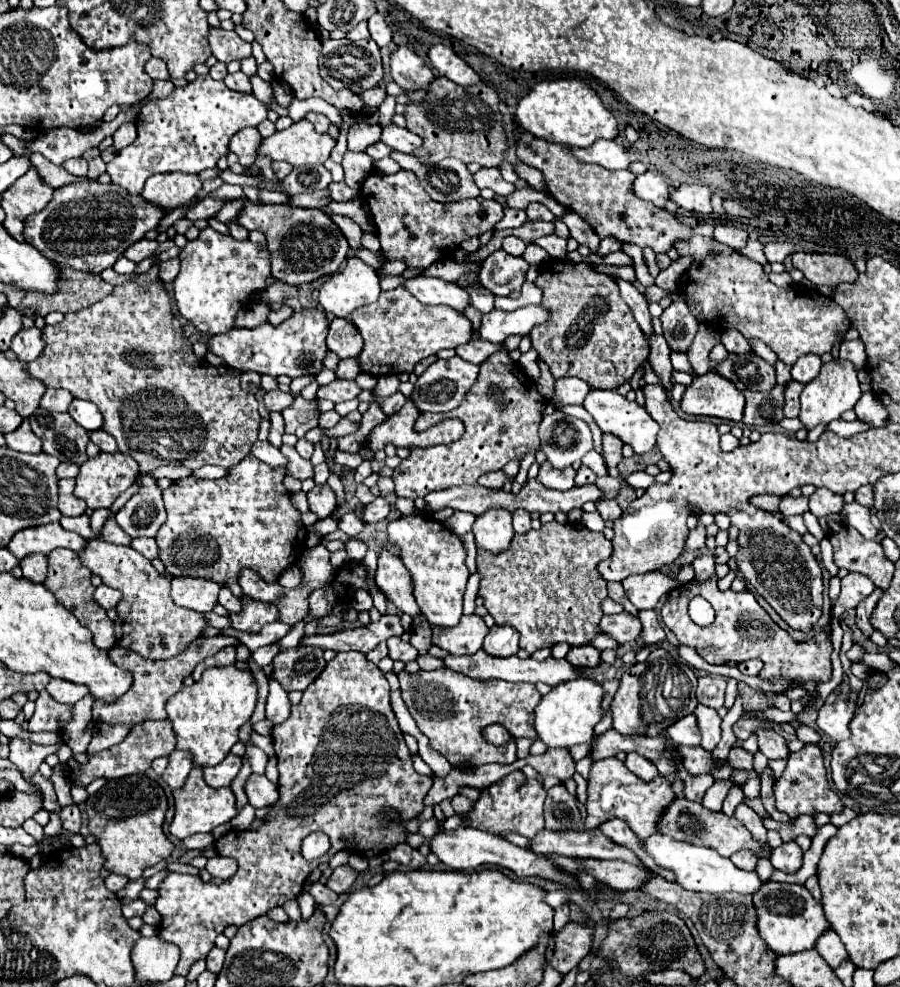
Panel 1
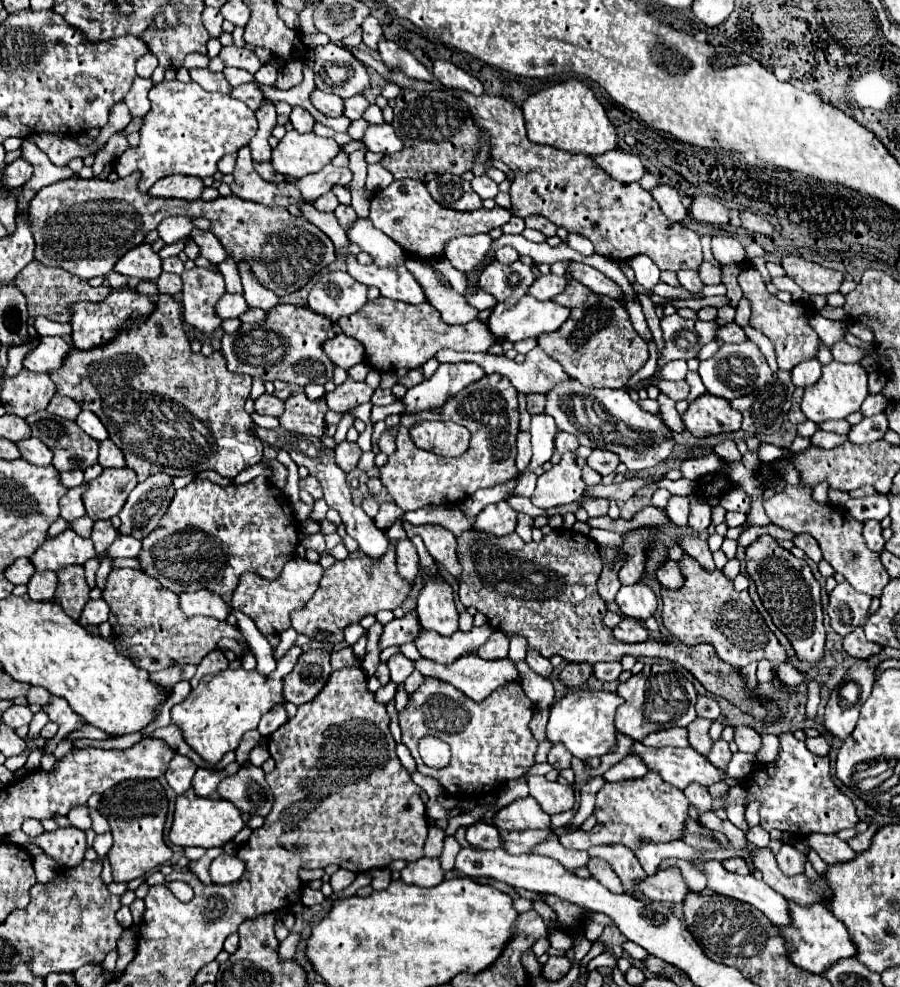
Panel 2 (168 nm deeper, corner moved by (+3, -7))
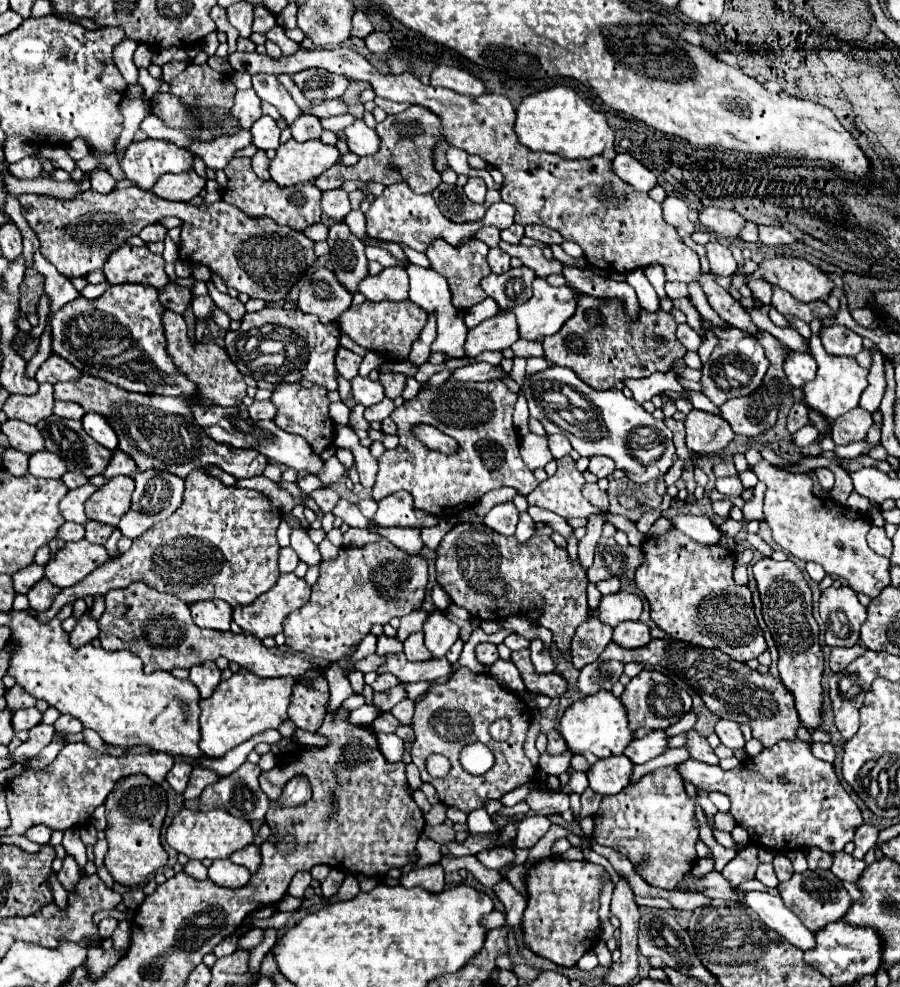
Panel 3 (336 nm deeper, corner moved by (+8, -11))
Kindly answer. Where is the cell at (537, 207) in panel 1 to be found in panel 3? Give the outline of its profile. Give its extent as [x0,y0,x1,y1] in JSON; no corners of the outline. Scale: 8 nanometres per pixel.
[526,226,562,246]

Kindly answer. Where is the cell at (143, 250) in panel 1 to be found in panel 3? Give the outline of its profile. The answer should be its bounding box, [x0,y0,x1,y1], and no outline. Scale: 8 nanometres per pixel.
[102,244,170,290]

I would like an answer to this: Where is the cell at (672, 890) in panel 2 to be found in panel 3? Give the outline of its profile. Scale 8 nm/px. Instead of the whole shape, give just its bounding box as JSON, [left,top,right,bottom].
[684,872,744,902]

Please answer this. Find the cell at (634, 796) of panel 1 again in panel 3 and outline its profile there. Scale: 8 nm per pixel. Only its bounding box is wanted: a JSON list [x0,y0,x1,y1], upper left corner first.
[594,766,700,890]

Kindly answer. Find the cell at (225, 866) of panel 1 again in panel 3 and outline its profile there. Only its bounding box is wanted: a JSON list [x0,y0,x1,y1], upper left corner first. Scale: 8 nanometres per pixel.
[208,860,250,888]

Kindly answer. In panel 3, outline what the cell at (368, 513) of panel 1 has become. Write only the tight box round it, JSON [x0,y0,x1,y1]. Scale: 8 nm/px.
[374,492,438,528]

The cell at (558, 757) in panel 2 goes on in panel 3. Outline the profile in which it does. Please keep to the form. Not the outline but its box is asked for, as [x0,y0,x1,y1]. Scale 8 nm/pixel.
[546,730,566,754]

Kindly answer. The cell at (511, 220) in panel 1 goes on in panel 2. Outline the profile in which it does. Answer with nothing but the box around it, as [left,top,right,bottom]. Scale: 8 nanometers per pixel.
[501,216,525,234]

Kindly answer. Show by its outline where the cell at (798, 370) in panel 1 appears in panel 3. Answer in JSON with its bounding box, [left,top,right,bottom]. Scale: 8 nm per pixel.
[784,352,816,388]

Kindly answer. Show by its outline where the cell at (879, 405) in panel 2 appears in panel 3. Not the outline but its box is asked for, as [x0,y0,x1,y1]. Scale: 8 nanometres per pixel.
[832,408,872,446]

